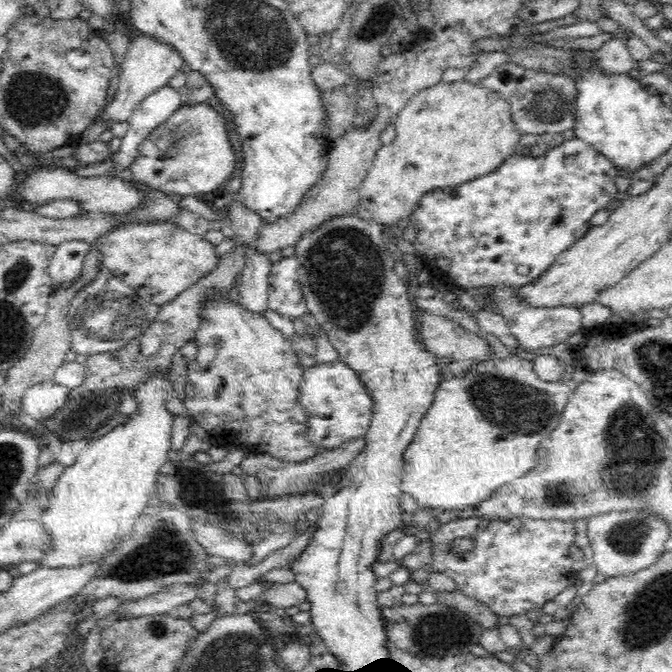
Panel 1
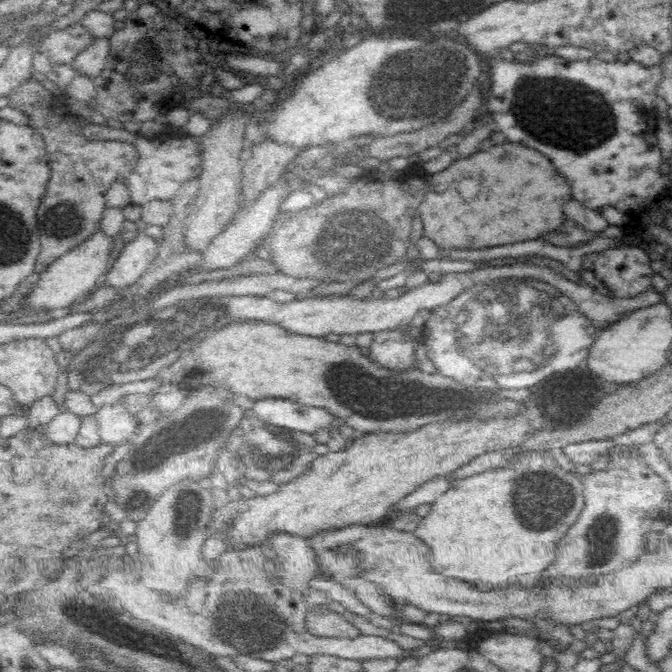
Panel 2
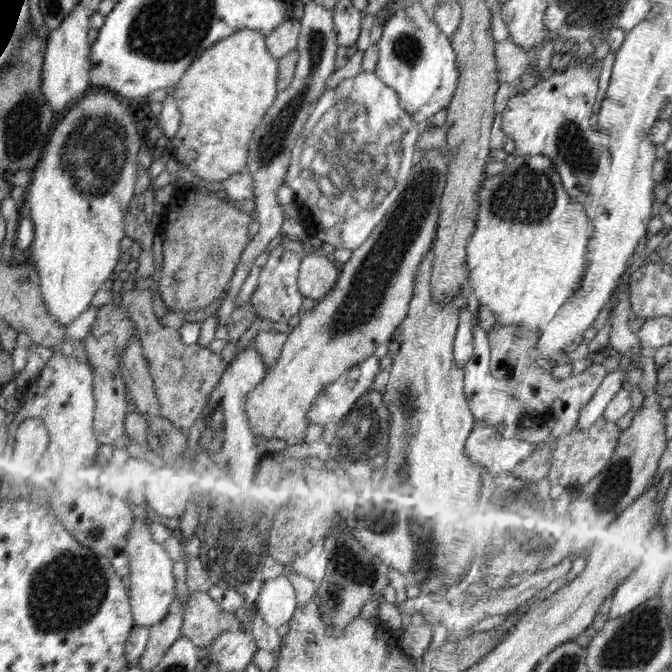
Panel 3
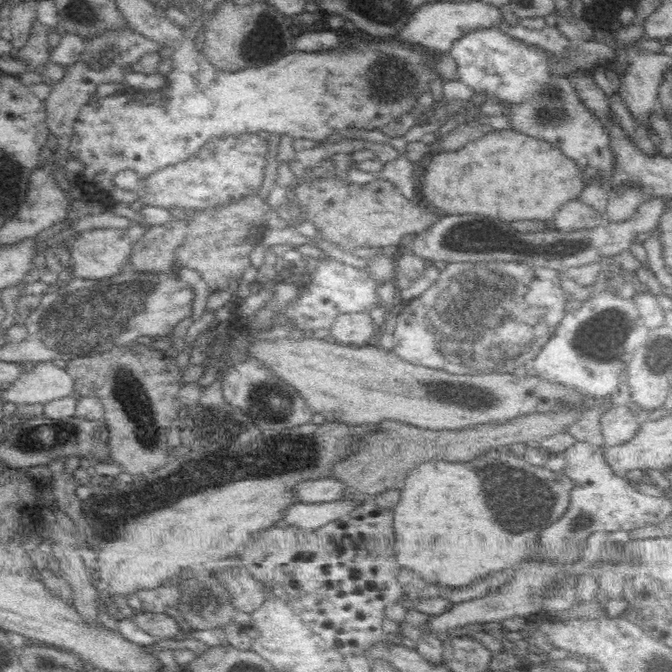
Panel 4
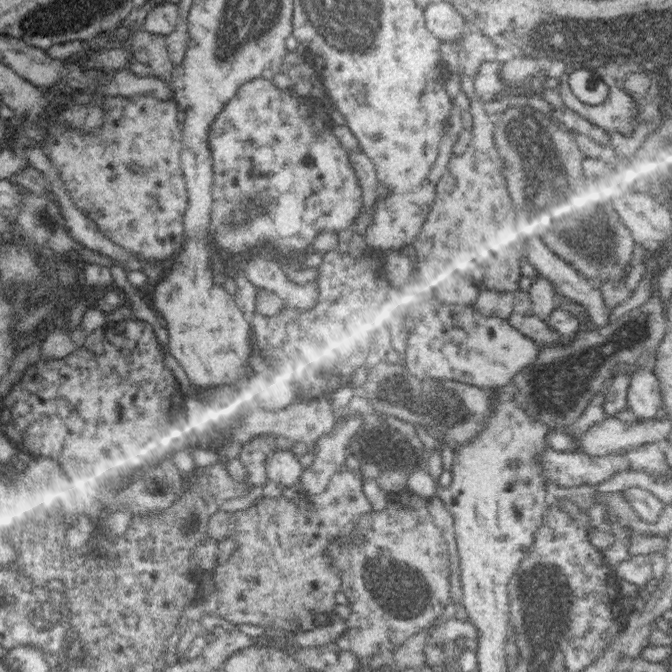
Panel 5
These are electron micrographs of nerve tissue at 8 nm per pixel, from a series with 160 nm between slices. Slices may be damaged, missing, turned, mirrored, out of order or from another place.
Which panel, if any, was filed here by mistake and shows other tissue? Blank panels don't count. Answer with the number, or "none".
5

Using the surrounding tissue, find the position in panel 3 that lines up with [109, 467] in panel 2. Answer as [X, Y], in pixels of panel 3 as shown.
[335, 584]

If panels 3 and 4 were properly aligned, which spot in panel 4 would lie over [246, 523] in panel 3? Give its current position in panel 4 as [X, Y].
[99, 329]

